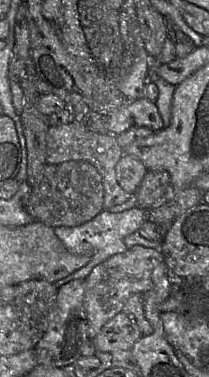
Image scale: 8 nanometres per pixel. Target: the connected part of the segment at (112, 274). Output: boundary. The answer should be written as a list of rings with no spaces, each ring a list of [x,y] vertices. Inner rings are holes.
[[[133,246],[125,252],[113,255],[95,266],[85,278],[84,308],[88,319],[88,338],[93,340],[104,324],[122,309],[132,294],[145,294],[152,288],[154,268],[164,261],[158,250]]]

